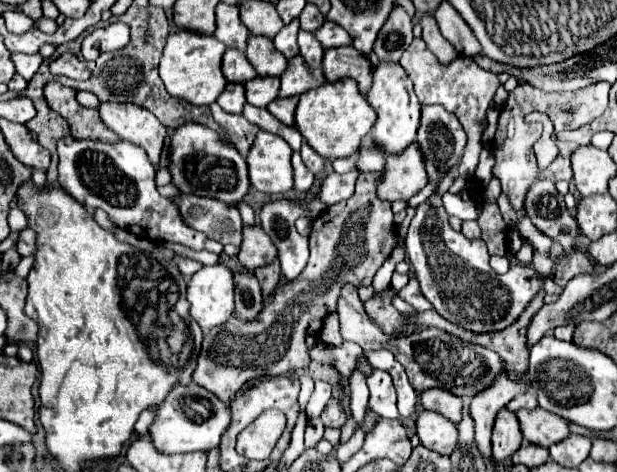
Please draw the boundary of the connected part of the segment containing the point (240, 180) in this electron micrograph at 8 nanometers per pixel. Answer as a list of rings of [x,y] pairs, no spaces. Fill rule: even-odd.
[[[184,124],[174,130],[168,168],[172,174],[172,184],[184,194],[196,194],[226,204],[236,204],[250,190],[248,166],[244,158],[228,140],[220,138],[216,132],[202,124]]]

